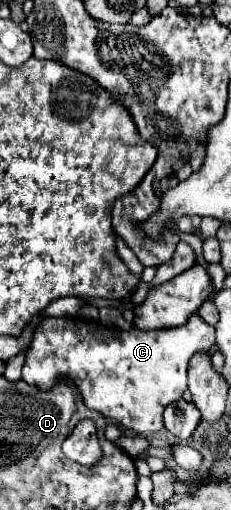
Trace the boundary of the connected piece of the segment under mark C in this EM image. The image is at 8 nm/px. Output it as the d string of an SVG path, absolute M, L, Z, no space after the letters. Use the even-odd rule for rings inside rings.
M198 313L184 325L170 329L142 331L138 327L120 331L92 319L46 317L34 333L25 355L22 379L40 391L58 383L78 389L84 405L114 421L122 429L148 435L164 429L162 411L188 389L190 359L214 345L214 327Z

